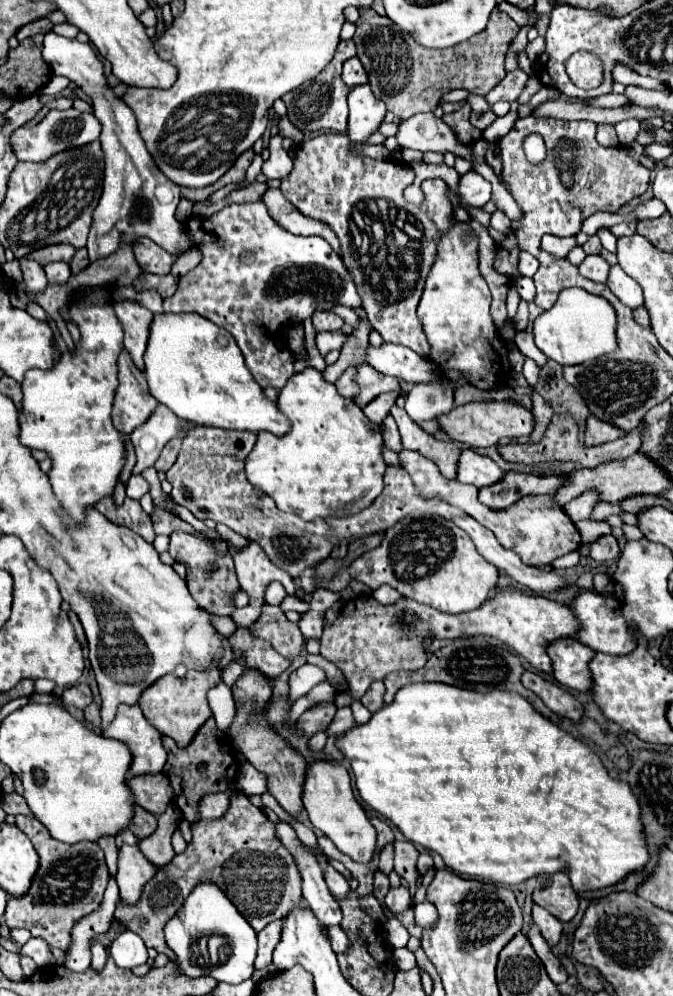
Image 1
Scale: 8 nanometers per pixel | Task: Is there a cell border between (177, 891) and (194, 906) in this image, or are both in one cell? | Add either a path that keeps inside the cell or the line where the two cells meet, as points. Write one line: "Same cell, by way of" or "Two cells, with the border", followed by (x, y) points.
Two cells, with the border (165, 933), (164, 928), (166, 924), (180, 911), (186, 898), (194, 891), (198, 884), (214, 883), (224, 892), (226, 898), (234, 906)

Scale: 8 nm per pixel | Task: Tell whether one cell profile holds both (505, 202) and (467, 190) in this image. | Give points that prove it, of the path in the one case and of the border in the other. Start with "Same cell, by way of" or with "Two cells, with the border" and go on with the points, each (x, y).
Two cells, with the border (473, 169), (477, 173), (480, 173), (486, 180), (488, 180), (488, 182), (490, 182), (492, 187), (491, 201)

